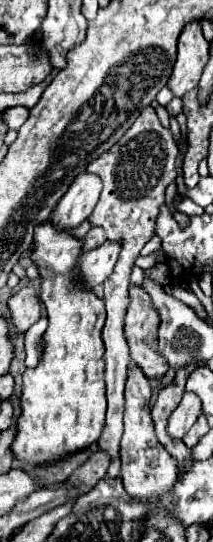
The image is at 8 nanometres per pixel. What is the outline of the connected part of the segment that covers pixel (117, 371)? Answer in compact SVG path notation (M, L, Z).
M143 107L131 129L115 143L115 147L111 147L99 159L87 165L87 173L95 173L103 179L103 191L93 215L89 217L89 223L93 227L105 229L107 241L121 241L121 253L117 265L113 273L107 277L107 281L103 283L105 289L103 301L107 311L107 321L103 327L103 343L105 343L105 363L107 363L105 383L107 383L109 409L107 409L105 429L99 441L99 451L107 451L111 457L119 455L119 441L123 435L123 389L127 381L127 369L131 363L129 345L123 335L123 321L129 305L129 295L127 295L129 277L141 247L155 235L155 217L159 215L159 209L165 203L165 189L177 177L175 157L177 157L177 145L173 141L171 131L159 123L153 107Z

